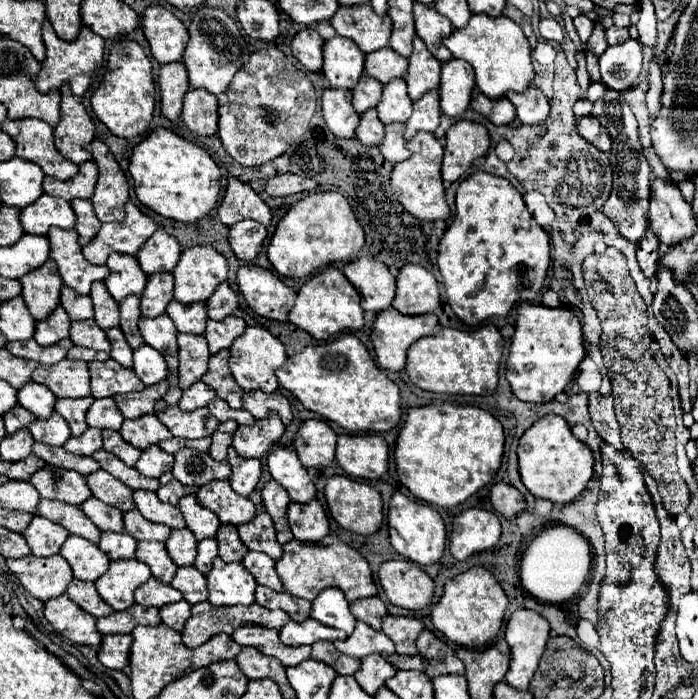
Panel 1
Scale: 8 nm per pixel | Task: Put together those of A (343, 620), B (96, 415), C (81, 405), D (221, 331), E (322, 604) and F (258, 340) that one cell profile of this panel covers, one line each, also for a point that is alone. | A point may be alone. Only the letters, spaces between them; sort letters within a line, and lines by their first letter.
A E
B
C
D
F

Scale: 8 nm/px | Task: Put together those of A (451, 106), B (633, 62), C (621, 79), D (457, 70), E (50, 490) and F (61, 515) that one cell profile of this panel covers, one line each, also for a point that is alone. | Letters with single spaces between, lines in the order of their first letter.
A D
B C
E
F

